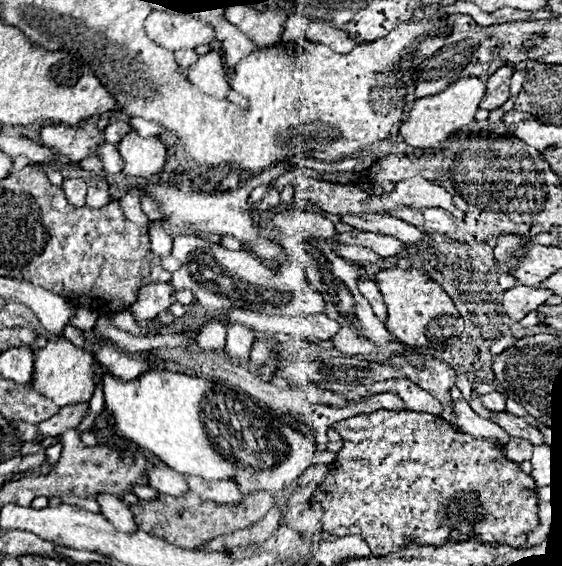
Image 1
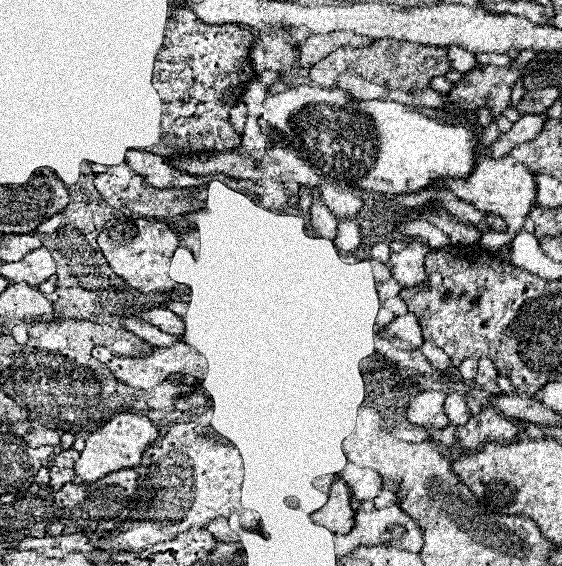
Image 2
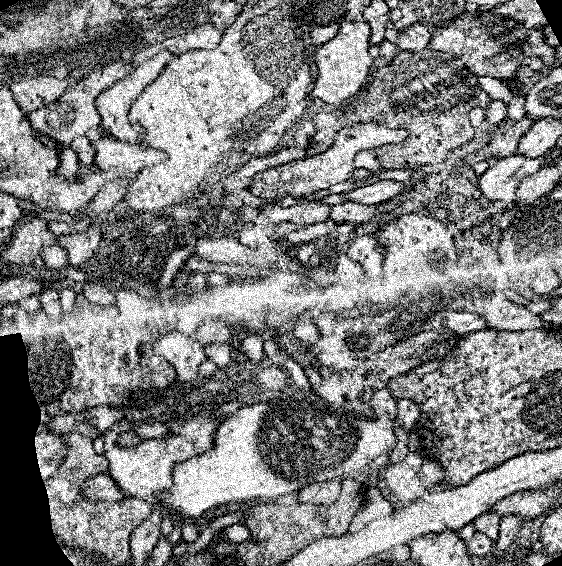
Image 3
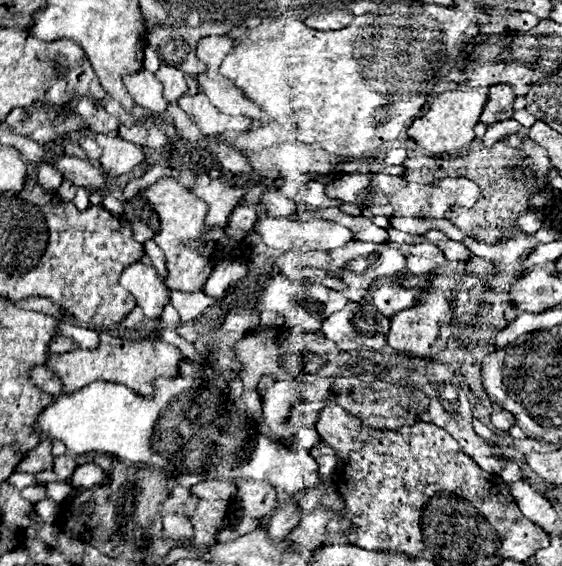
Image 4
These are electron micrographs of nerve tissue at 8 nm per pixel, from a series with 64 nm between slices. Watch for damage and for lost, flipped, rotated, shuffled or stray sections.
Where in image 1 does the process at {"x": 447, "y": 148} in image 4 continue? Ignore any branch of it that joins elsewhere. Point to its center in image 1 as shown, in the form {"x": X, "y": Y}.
{"x": 431, "y": 120}

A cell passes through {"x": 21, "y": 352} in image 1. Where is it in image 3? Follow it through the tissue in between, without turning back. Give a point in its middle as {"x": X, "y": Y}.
{"x": 102, "y": 487}

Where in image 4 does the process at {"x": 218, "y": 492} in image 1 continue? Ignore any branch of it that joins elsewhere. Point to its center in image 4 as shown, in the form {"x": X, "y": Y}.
{"x": 207, "y": 490}

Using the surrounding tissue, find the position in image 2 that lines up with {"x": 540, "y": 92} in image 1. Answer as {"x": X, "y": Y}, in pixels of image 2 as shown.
{"x": 18, "y": 466}

